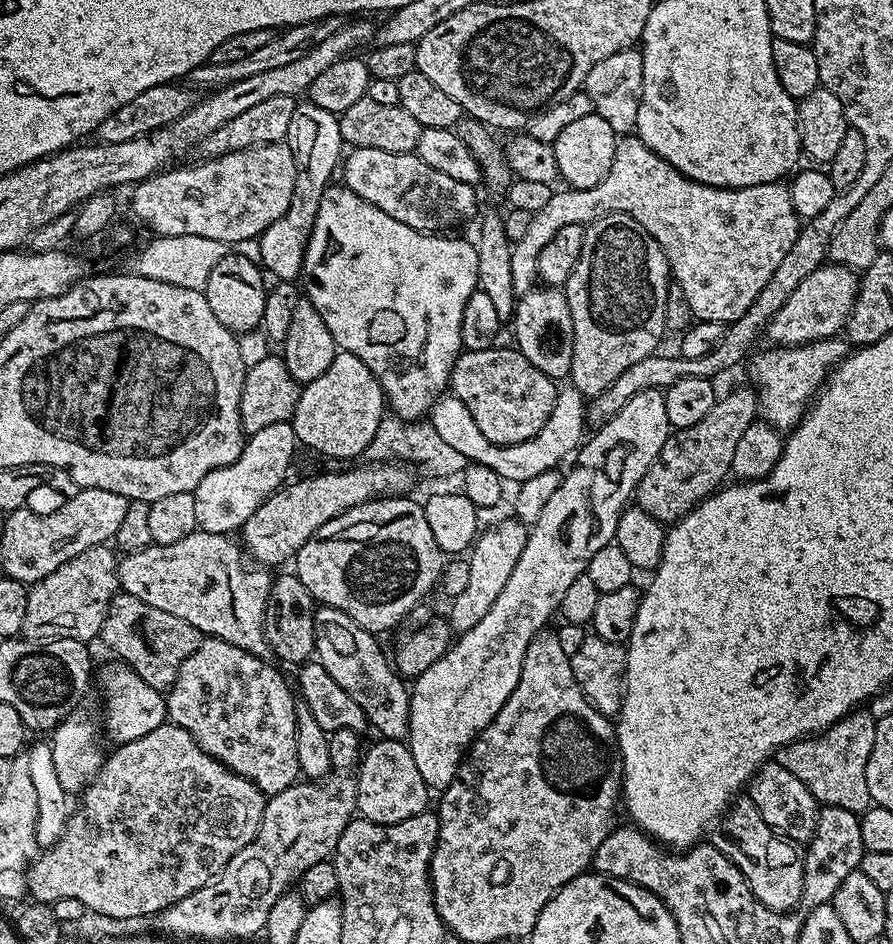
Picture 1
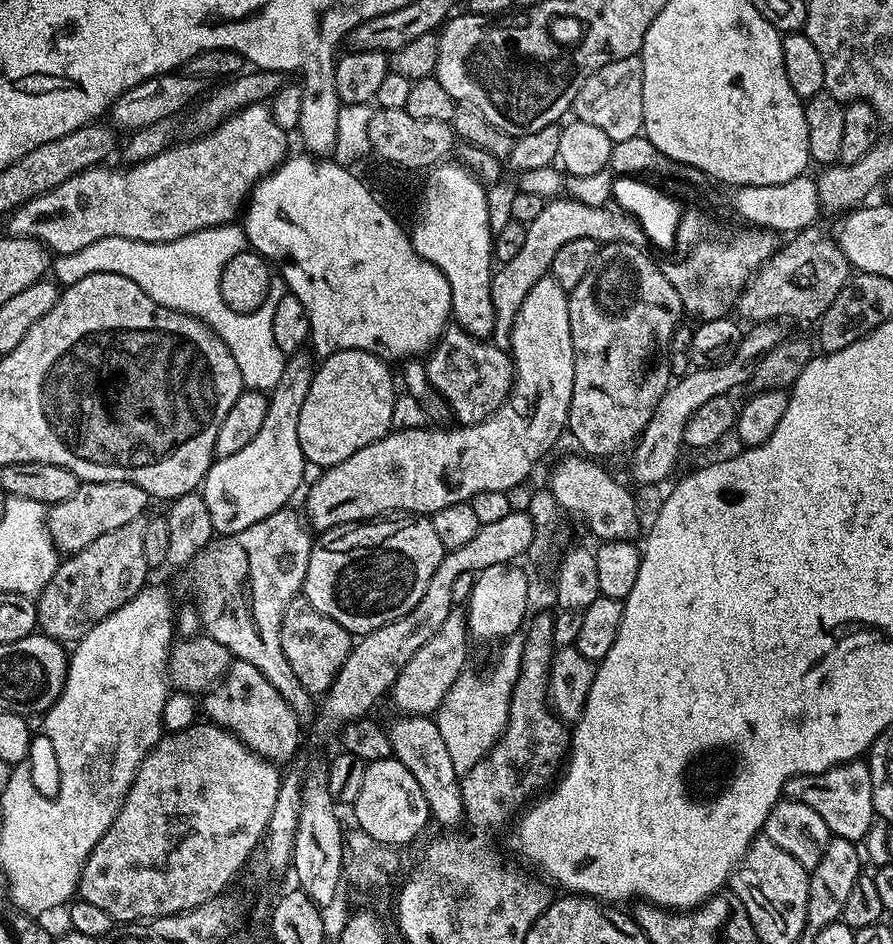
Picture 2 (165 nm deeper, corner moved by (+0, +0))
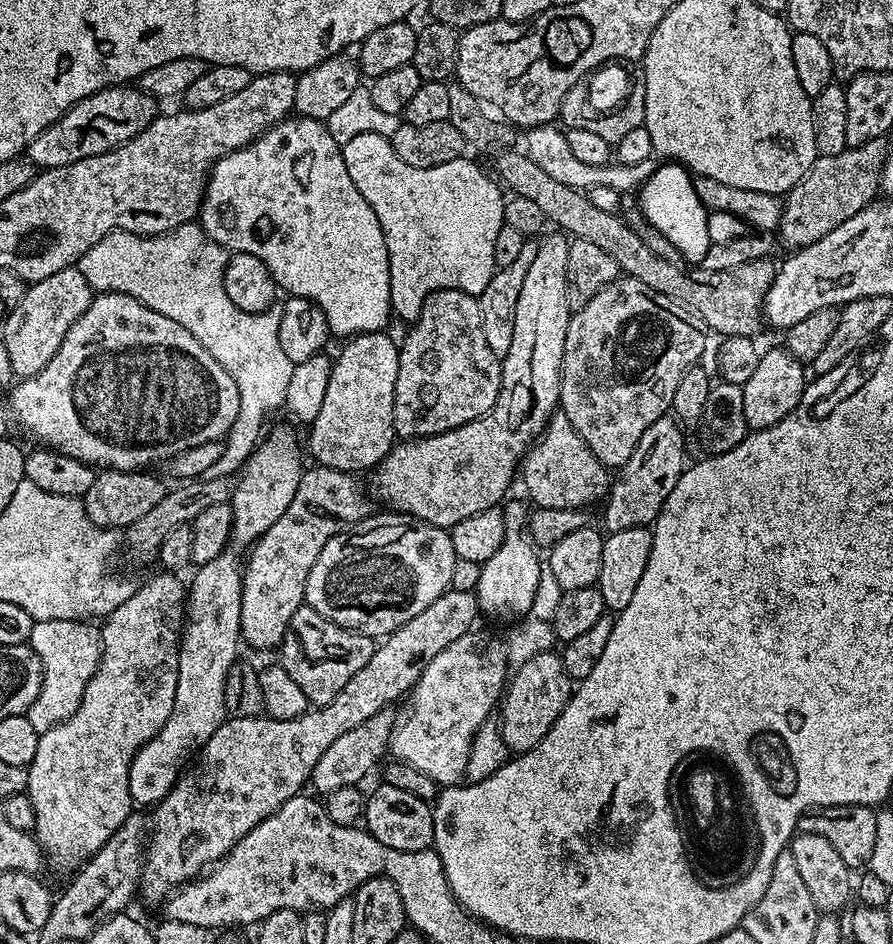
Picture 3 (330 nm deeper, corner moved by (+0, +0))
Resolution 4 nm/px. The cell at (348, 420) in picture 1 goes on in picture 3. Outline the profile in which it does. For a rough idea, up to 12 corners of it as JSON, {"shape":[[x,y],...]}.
{"shape":[[353,336],[311,417],[317,465],[367,473],[394,446],[400,350]]}

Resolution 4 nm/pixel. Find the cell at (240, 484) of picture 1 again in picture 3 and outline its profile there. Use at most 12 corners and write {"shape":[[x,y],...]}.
{"shape":[[288,428],[233,485],[228,545],[186,588],[178,690],[130,766],[133,805],[166,798],[222,726],[242,648],[246,553],[304,473]]}

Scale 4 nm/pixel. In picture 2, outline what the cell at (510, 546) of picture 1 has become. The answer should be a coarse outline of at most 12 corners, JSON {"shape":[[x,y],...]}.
{"shape":[[465,613],[402,666],[397,713],[432,716],[469,663]]}

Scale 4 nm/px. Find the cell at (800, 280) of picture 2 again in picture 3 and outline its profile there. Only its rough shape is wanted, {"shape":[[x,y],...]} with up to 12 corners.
{"shape":[[523,151],[495,157],[512,196],[599,246],[721,337],[757,335],[767,259],[691,276],[617,213]]}

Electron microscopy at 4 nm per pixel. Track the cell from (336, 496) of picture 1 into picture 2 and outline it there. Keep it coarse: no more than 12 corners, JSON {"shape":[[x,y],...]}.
{"shape":[[568,293],[514,318],[477,424],[397,428],[308,492],[311,527],[511,493],[568,427]]}

